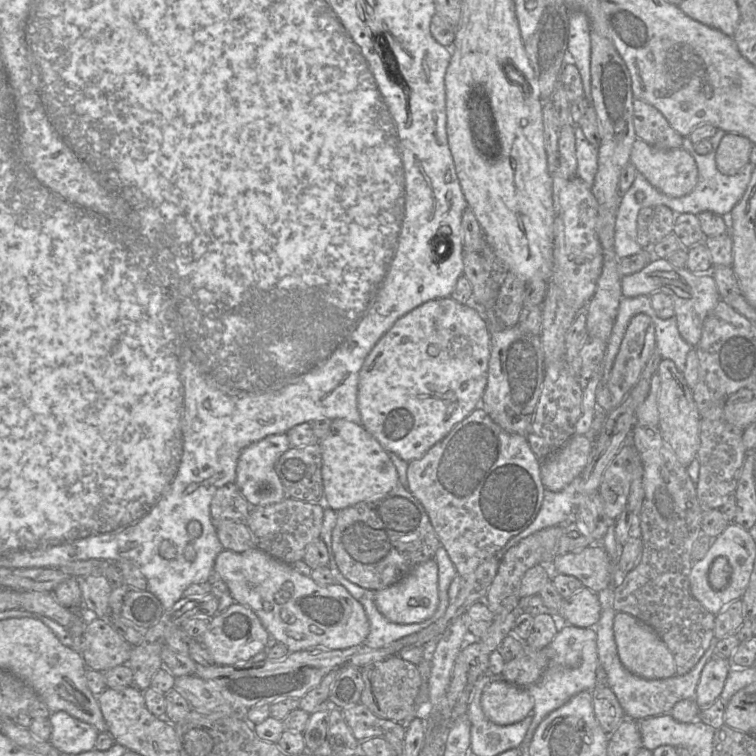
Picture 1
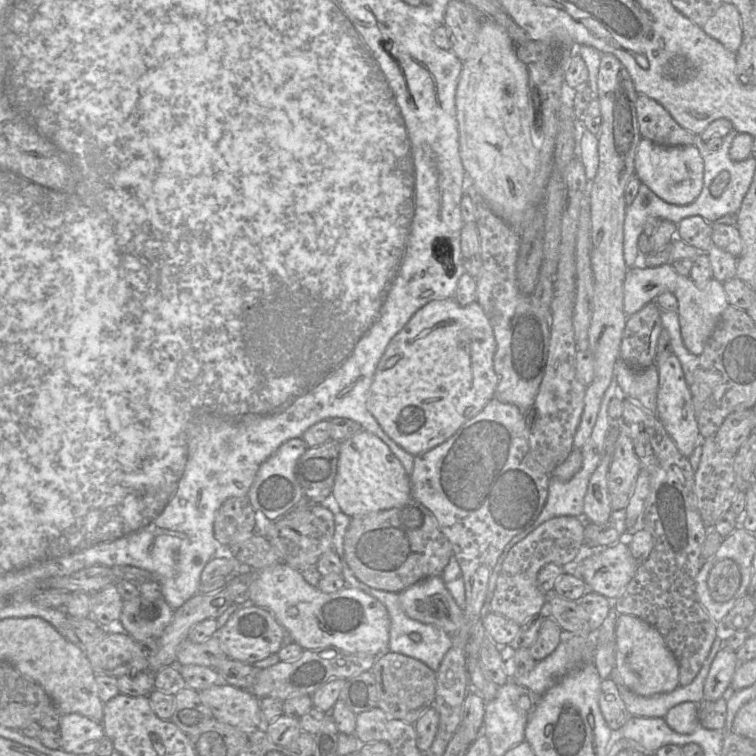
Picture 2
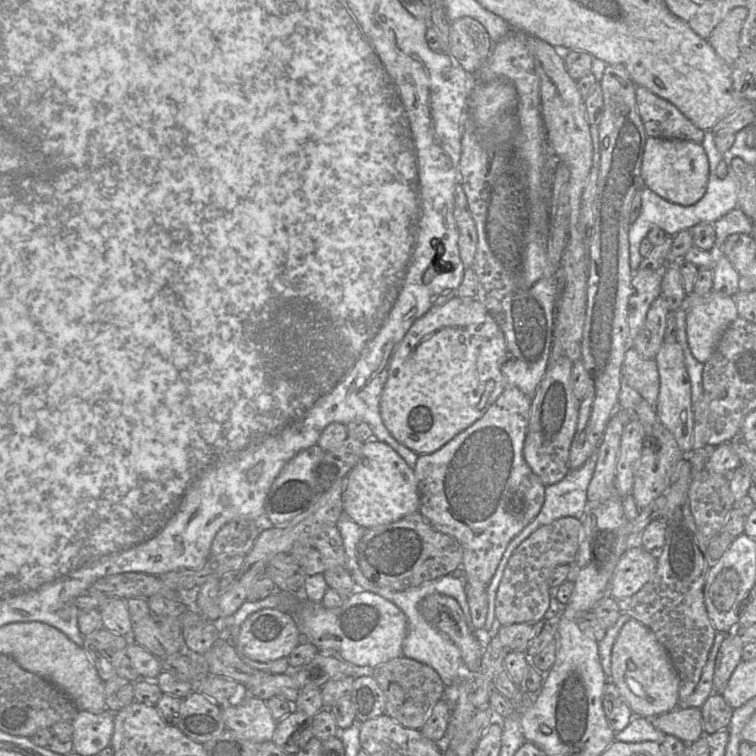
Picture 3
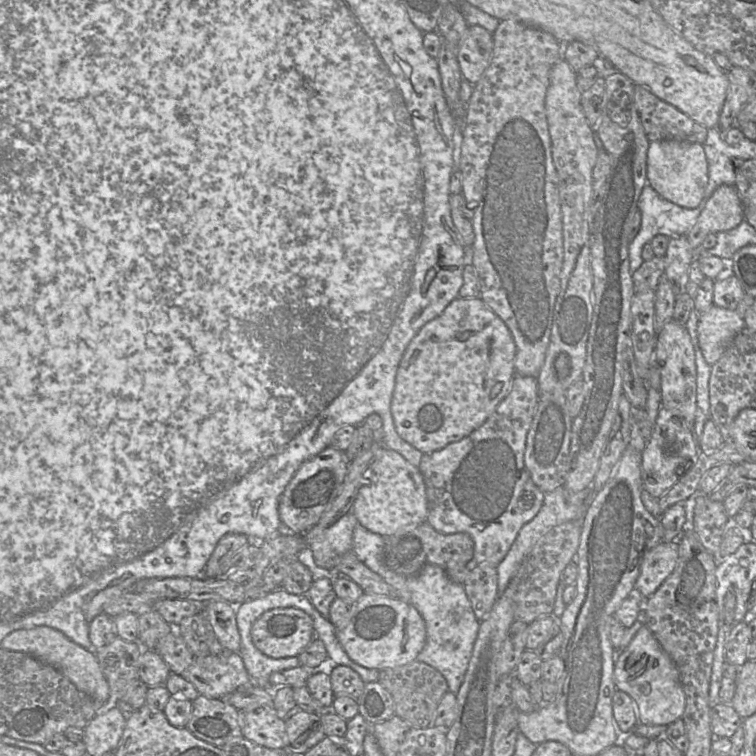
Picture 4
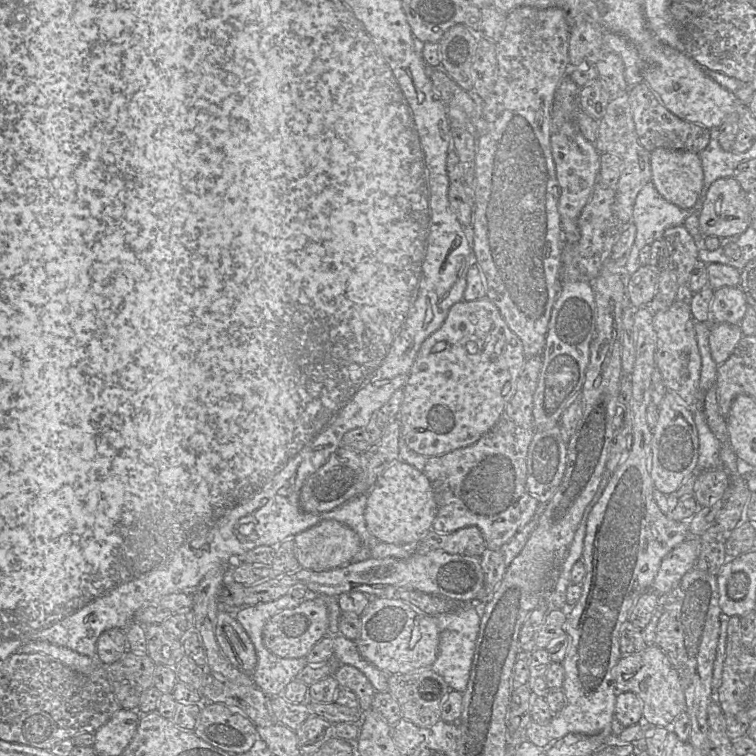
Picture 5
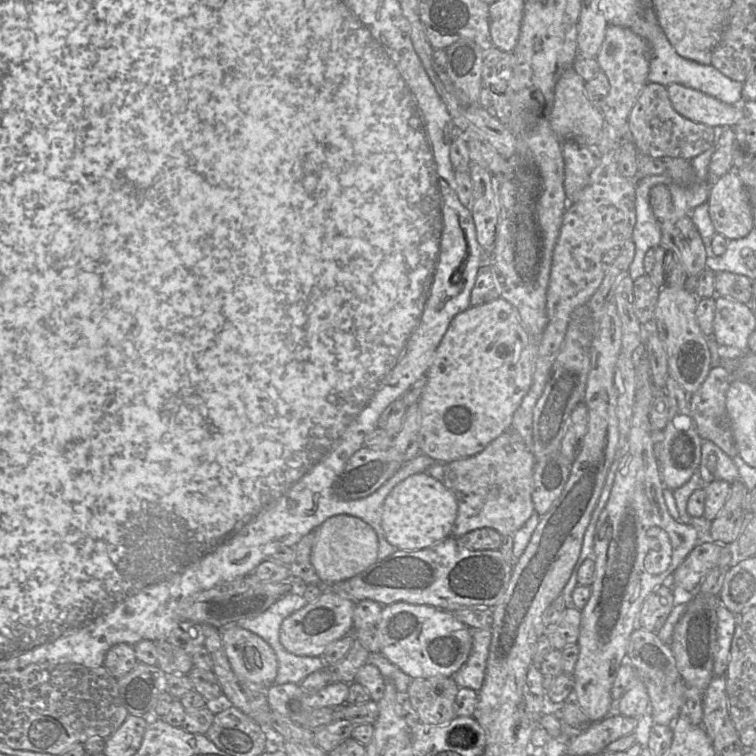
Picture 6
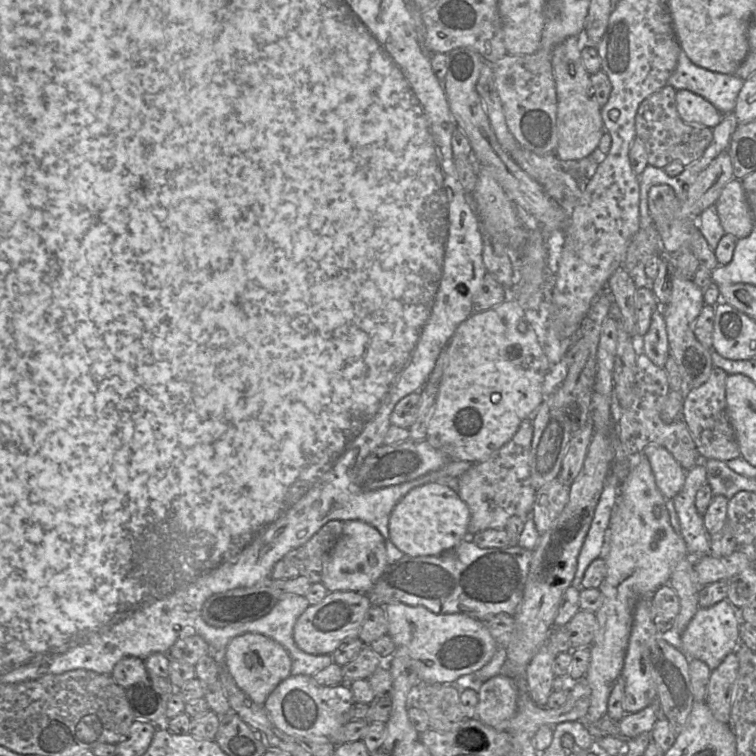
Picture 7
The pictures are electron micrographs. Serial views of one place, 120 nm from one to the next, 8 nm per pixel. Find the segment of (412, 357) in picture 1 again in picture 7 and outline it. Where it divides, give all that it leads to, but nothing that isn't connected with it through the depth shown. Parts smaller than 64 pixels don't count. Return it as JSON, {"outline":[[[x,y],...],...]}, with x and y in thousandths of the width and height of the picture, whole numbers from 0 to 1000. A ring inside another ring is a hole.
{"outline":[[[672,393],[663,402],[647,410],[626,413],[620,421],[618,421],[606,431],[601,443],[590,458],[593,466],[593,476],[579,509],[578,529],[566,558],[563,583],[571,591],[590,601],[595,607],[618,610],[624,614],[643,608],[655,597],[657,597],[677,581],[677,578],[684,571],[689,558],[693,554],[704,552],[720,530],[722,522],[720,522],[718,511],[722,495],[729,483],[720,464],[718,456],[712,450],[712,444],[705,433],[698,429],[698,435],[694,439],[688,439],[685,437],[685,430],[693,425],[696,425],[694,410],[680,394]]]}

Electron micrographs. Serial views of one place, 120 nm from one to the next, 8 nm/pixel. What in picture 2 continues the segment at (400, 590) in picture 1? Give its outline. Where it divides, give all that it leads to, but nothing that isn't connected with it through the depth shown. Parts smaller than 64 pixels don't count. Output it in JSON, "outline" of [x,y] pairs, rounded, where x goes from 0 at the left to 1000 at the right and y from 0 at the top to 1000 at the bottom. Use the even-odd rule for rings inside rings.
{"outline":[[[585,761],[566,763],[528,784],[537,813],[578,828],[599,840],[610,828],[612,808],[590,778]]]}

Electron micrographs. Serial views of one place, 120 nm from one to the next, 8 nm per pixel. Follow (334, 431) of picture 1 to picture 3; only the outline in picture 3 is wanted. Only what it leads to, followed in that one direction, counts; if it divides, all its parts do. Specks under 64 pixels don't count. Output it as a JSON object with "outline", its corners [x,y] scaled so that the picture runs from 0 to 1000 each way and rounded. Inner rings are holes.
{"outline":[[[499,581],[481,585],[478,603],[458,634],[452,655],[455,677],[481,698],[515,693],[554,676],[556,660],[548,620],[508,585]]]}

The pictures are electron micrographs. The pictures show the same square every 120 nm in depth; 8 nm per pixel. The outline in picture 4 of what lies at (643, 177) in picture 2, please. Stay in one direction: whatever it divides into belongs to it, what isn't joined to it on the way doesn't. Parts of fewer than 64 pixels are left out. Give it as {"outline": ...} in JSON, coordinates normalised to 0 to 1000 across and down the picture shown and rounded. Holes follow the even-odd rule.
{"outline":[[[894,185],[860,188],[854,231],[856,243],[880,265],[909,276],[923,274],[937,245],[937,216],[930,192]]]}

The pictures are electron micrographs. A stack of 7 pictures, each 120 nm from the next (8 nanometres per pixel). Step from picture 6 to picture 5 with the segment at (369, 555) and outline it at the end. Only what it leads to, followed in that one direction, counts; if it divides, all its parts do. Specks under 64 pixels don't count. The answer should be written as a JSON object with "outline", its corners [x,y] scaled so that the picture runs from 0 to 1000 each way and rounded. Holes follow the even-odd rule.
{"outline":[[[442,687],[422,690],[414,697],[385,710],[389,713],[390,733],[399,751],[426,755],[451,750],[468,742],[479,726],[476,709],[466,698]]]}

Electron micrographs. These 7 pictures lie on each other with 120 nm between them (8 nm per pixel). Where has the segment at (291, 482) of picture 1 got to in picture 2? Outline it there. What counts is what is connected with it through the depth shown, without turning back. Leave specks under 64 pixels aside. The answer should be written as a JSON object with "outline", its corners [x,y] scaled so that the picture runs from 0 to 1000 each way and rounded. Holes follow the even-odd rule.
{"outline":[[[437,581],[407,593],[394,607],[390,630],[406,661],[425,667],[440,652],[450,589],[451,585]]]}

